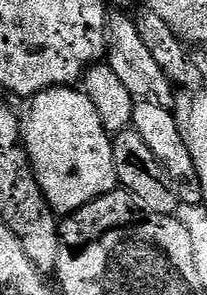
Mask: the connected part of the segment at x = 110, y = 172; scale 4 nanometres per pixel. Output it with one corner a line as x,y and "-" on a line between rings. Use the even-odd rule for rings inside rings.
52,86
32,95
31,102
29,119
23,122
23,141
50,208
61,216
73,214
91,200
118,189
113,139
84,89

